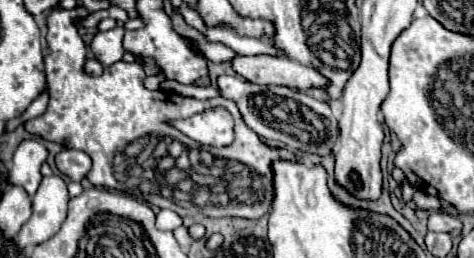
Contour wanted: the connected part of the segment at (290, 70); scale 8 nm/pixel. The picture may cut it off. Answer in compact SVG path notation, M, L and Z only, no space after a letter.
M236 54L230 60L234 72L238 76L242 76L244 80L252 82L252 84L282 84L282 86L290 86L290 88L324 88L328 84L328 80L314 68L302 66L296 60L290 60L288 56L268 56L268 54L260 54L260 56L244 56L244 54Z

